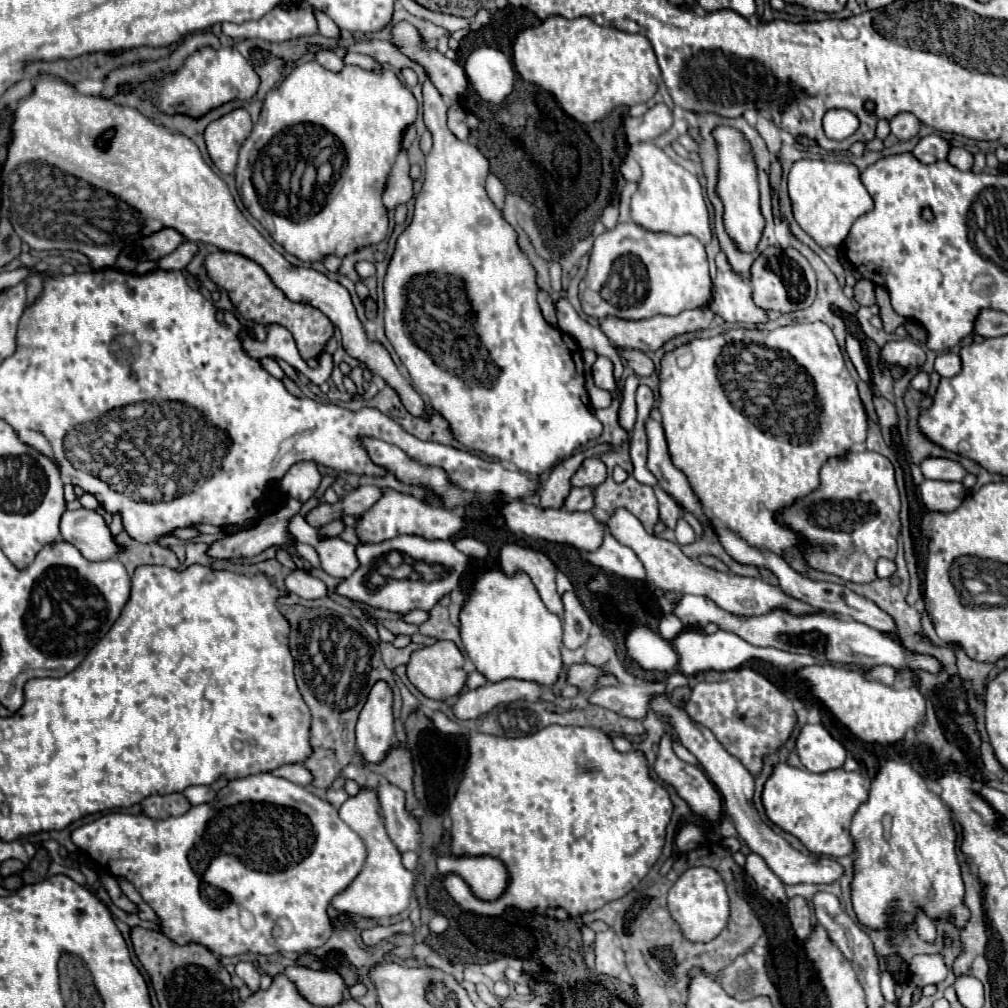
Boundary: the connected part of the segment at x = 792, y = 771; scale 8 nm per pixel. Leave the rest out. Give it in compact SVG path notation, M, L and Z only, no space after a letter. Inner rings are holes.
M777 764L763 790L763 804L769 820L785 832L797 836L813 854L831 858L849 856L855 852L855 840L851 838L849 828L853 814L865 800L865 778L859 772L847 772L843 768L813 774L789 764Z

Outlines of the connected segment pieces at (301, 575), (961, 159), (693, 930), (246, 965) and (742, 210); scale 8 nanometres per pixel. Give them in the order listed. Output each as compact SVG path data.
M293 570L287 578L285 578L285 586L289 592L299 594L305 600L313 600L313 598L321 598L327 594L327 588L321 580L309 576L303 570Z
M953 148L947 156L947 160L959 168L959 170L971 170L973 168L973 154L967 152L965 148Z
M689 868L671 887L667 907L673 920L681 926L681 934L689 942L711 942L729 920L729 898L723 878L713 868Z
M239 962L239 964L237 964L237 968L235 968L235 972L237 972L237 976L239 976L239 978L243 978L243 980L245 980L245 984L247 984L253 992L257 992L257 990L259 990L261 972L259 972L251 962Z
M719 126L719 128L715 128L713 134L719 144L721 170L719 170L717 192L719 192L723 206L725 206L725 228L727 228L729 236L737 242L739 248L751 252L751 250L755 250L755 246L761 238L761 230L763 230L763 216L759 210L757 168L755 168L755 162L751 156L743 158L743 152L749 152L749 144L737 130L727 128L727 126Z

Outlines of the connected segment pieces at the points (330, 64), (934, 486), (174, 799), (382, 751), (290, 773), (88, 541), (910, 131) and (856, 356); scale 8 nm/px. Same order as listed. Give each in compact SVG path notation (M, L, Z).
M319 50L319 52L315 52L315 60L317 60L321 66L327 66L327 70L341 70L341 68L343 68L343 62L341 62L341 58L339 58L335 52Z
M925 480L921 484L921 498L927 510L955 510L965 498L965 486L961 482Z
M165 794L165 796L149 796L141 802L143 812L151 818L169 818L169 816L179 816L185 814L191 808L191 802L181 794Z
M377 680L357 720L357 748L365 762L381 762L393 742L393 692L385 680Z
M285 764L285 766L275 768L271 774L281 776L281 778L285 778L285 780L291 780L291 782L295 782L295 784L309 784L309 782L311 782L309 770L303 768L301 764Z
M67 510L61 518L61 536L71 542L87 560L109 560L123 552L123 546L111 534L111 528L95 510Z
M897 114L895 118L889 120L891 126L891 134L895 134L899 140L909 140L919 132L921 122L913 116L913 114Z
M848 334L845 345L847 353L860 378L869 385L869 388L871 388L873 392L877 392L877 386L871 381L867 367L864 364L858 339Z

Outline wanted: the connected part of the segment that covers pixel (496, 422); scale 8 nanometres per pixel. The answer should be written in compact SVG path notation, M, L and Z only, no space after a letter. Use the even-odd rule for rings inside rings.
M427 80L423 84L423 110L425 110L425 126L433 134L433 148L425 158L425 182L415 202L415 212L411 224L405 228L405 232L399 236L395 254L389 262L387 276L385 276L385 334L395 348L397 356L401 358L403 366L407 368L411 382L419 394L423 394L431 406L447 420L449 428L453 430L453 436L459 444L469 446L469 450L485 452L490 459L499 461L505 468L517 470L527 476L541 476L551 466L557 466L559 460L565 460L573 454L575 448L597 440L603 432L601 422L595 418L589 394L585 390L585 378L583 378L583 358L579 344L565 332L549 326L537 306L537 284L535 284L535 270L531 268L527 256L517 246L517 234L515 230L503 220L503 214L493 206L493 202L487 196L485 180L489 174L489 162L487 158L469 142L463 142L451 134L447 128L447 102L443 96L431 86Z

